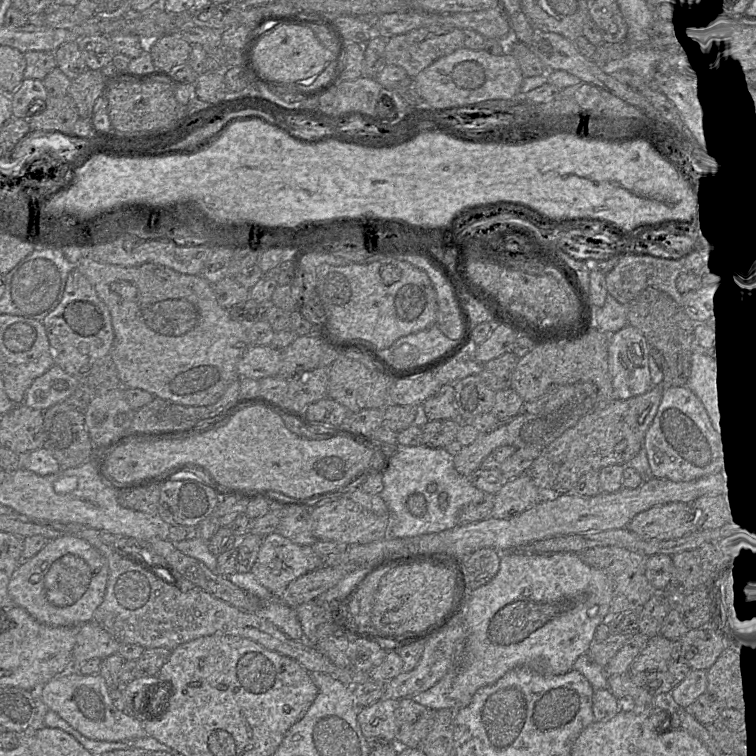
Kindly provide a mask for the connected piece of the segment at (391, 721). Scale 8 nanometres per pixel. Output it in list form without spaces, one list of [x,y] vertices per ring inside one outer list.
[[[381,699],[362,707],[357,720],[367,739],[384,739],[396,743],[396,709],[399,699]]]

